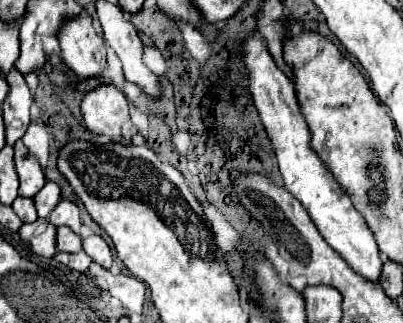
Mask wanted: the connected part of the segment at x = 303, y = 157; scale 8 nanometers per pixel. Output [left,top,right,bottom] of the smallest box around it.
[243,36,381,284]

